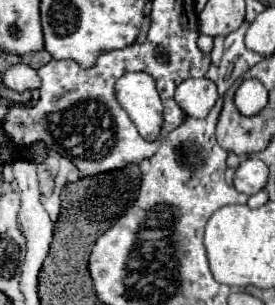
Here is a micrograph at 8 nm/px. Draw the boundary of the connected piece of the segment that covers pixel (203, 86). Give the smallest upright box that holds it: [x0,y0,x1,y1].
[174,78,218,118]

